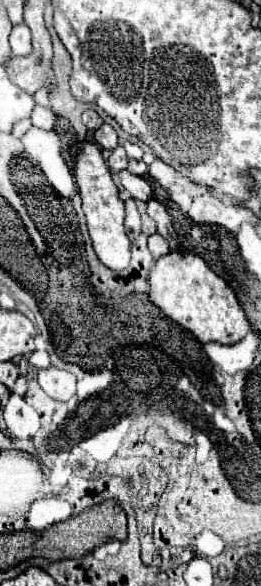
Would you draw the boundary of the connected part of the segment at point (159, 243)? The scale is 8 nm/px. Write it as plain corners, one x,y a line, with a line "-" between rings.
157,233
155,235
149,235
149,251
153,253
155,259
159,259
161,255
167,255
169,253
169,241
159,237

